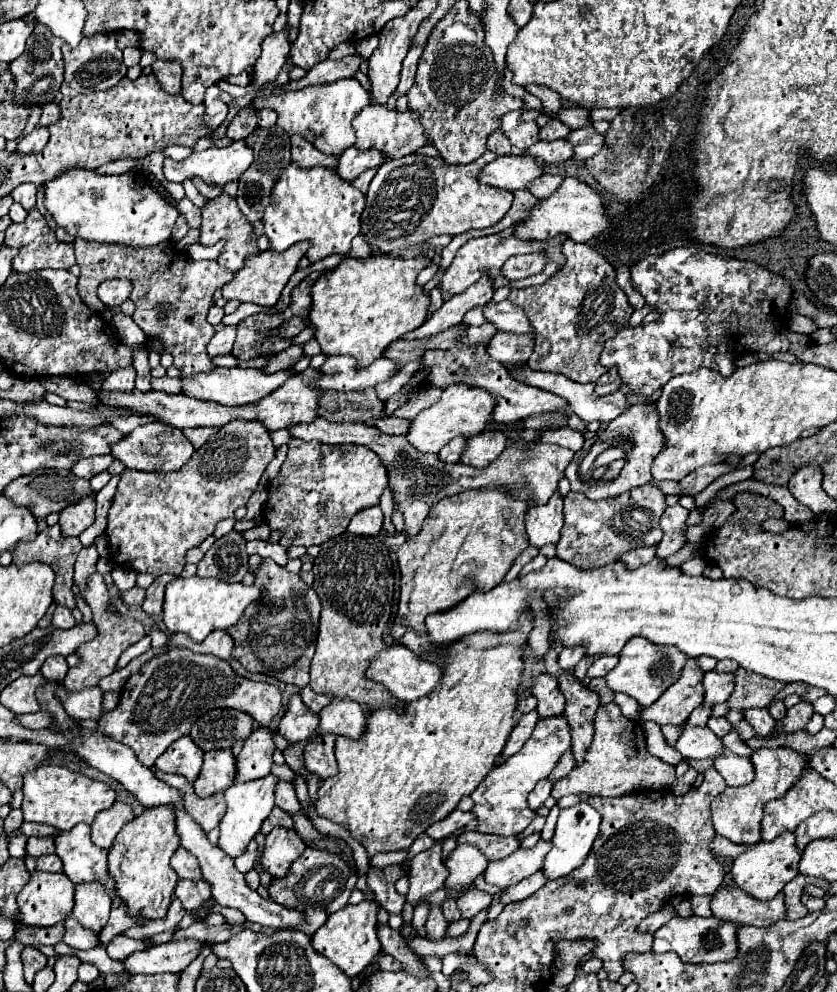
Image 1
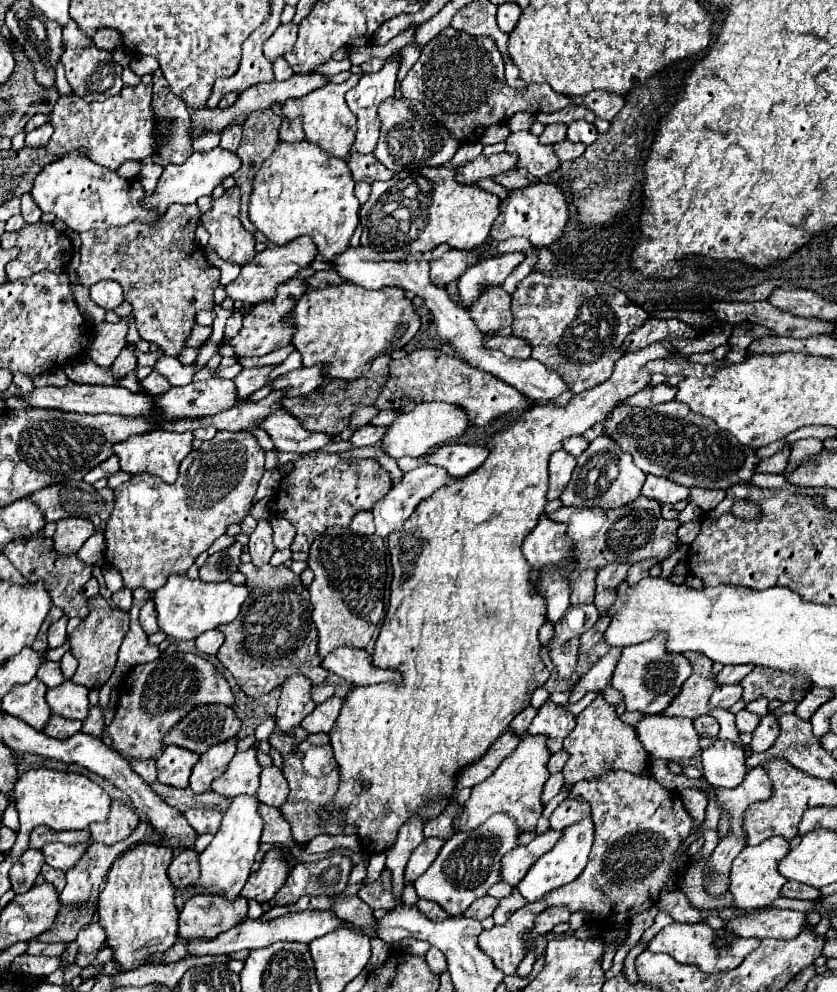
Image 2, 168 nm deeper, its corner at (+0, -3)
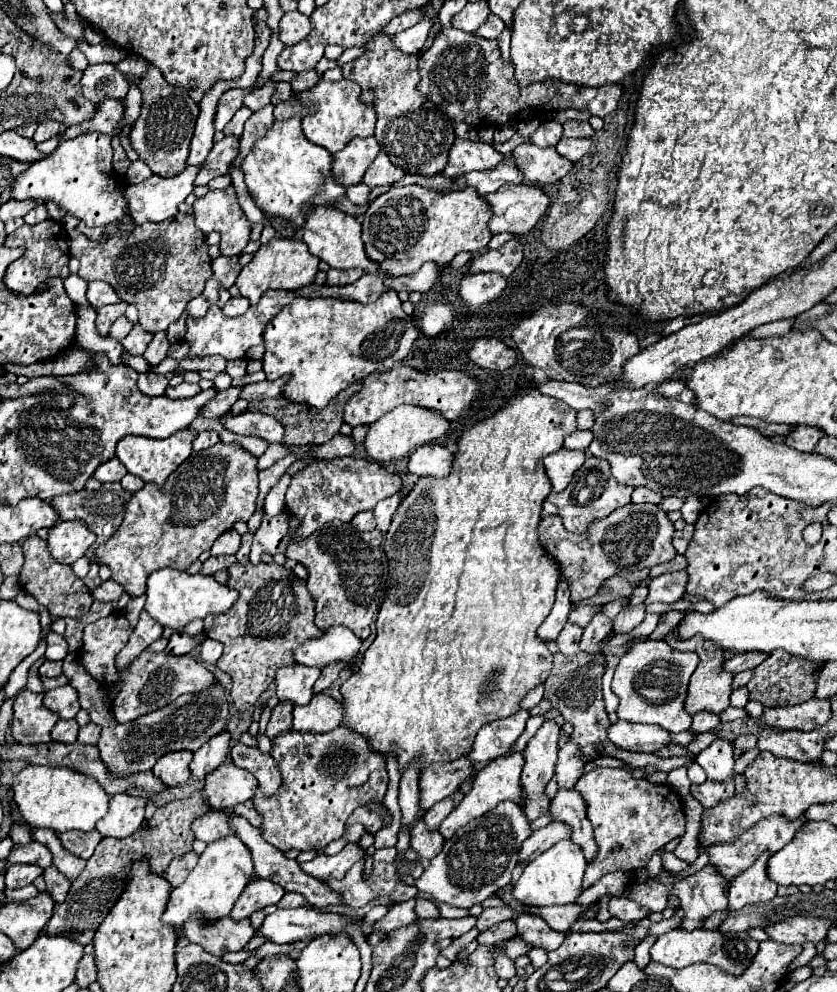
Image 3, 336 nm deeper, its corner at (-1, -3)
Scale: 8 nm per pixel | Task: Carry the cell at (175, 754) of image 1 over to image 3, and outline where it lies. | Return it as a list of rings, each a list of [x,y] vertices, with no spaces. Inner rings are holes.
[[[175,751],[175,753],[167,753],[163,755],[155,767],[153,767],[153,773],[163,781],[167,783],[169,787],[177,787],[177,785],[183,785],[191,773],[189,773],[189,763],[193,759],[193,753],[191,751]]]

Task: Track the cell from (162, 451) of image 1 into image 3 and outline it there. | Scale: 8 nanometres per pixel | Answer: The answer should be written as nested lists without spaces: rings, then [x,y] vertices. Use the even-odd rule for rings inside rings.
[[[185,429],[179,433],[173,433],[167,439],[149,439],[149,437],[137,437],[137,435],[125,435],[119,443],[117,443],[117,457],[119,461],[127,467],[129,473],[141,477],[145,483],[157,483],[163,485],[167,481],[167,477],[191,455],[191,441],[195,439],[195,431],[193,429]]]

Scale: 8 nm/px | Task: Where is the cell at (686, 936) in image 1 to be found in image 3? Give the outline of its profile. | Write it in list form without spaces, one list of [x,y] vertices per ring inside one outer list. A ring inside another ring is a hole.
[[[673,929],[657,937],[655,945],[651,947],[651,959],[661,965],[675,967],[675,969],[681,969],[693,963],[709,963],[729,975],[741,975],[751,963],[751,959],[755,957],[757,947],[759,943],[751,939],[745,931],[743,933],[721,933],[721,931],[707,931],[707,929],[699,929],[699,931]]]

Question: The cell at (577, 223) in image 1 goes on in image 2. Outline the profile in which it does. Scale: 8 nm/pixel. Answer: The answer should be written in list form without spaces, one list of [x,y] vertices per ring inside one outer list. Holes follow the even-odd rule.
[[[534,183],[522,189],[514,189],[508,193],[508,199],[500,203],[500,215],[496,217],[490,235],[496,241],[504,241],[514,235],[526,237],[534,247],[544,247],[554,243],[564,235],[564,227],[568,223],[568,209],[564,193],[550,183]]]

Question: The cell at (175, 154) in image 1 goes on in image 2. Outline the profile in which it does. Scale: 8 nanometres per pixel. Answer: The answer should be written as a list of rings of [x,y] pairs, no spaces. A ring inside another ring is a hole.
[[[220,132],[207,133],[206,135],[193,140],[193,149],[195,151],[208,151],[217,147],[220,143]]]

